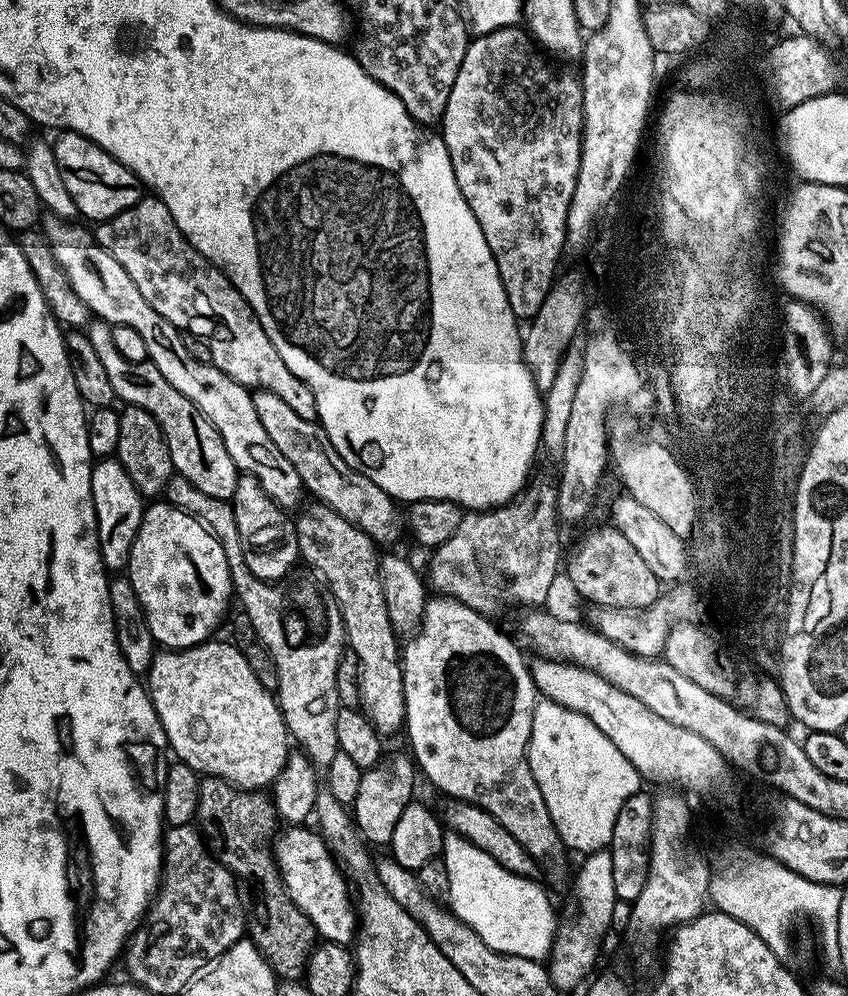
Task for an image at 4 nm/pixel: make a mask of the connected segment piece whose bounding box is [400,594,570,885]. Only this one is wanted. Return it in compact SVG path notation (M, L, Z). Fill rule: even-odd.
M436 594L424 605L424 614L420 618L418 627L405 639L409 640L403 641L400 667L404 670L404 725L412 746L412 748L410 747L410 754L416 761L423 777L425 774L438 791L445 792L445 797L463 800L465 804L476 804L482 810L486 810L486 814L498 818L498 822L502 822L502 826L506 826L506 830L510 834L514 834L514 838L518 838L518 842L522 842L522 846L532 855L533 860L539 862L543 867L544 864L548 867L549 881L547 880L547 883L549 885L551 885L550 883L560 884L564 879L565 883L570 876L570 872L564 869L566 849L560 841L560 835L554 822L550 818L550 810L546 810L542 790L538 790L538 782L534 782L534 774L528 765L528 743L530 742L530 730L534 718L534 706L538 699L536 684L532 681L532 670L529 661L524 661L519 646L506 633L499 632L488 620L491 619L485 613L475 612L473 608L453 600L451 596Z

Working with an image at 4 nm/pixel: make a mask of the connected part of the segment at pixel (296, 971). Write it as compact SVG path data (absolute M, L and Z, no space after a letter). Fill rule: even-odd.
M205 776L200 781L198 790L198 802L196 803L196 819L199 831L206 841L207 847L213 856L232 871L232 875L237 878L245 876L248 879L248 888L252 891L252 908L246 912L246 936L254 946L268 960L268 965L276 973L280 980L300 980L304 974L304 966L312 949L318 943L316 928L294 906L294 902L288 896L288 891L284 889L284 880L280 876L280 869L276 867L276 862L271 851L264 849L264 843L271 841L277 835L278 817L276 808L272 805L271 799L263 791L249 790L246 788L235 788L233 784L227 784L224 780L219 780L217 776Z

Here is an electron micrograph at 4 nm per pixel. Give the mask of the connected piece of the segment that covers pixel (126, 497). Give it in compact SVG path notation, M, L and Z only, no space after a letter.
M100 458L93 463L90 490L96 511L100 557L109 573L123 573L128 567L136 531L144 517L145 497L141 496L134 482L130 480L130 474L126 474L122 462L115 458Z

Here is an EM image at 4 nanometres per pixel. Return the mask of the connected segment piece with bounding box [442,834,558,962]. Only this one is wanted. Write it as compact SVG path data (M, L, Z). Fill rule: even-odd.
M455 834L445 835L442 859L448 875L446 904L453 915L475 934L478 934L478 938L482 938L482 942L488 948L498 953L541 962L547 961L552 944L556 940L558 915L556 916L547 894L544 893L545 885L543 883L541 883L542 885L535 884L535 879L519 876L506 870L498 862L494 862L494 858L490 858L490 854L478 850L478 846L474 846L470 841L463 840Z

